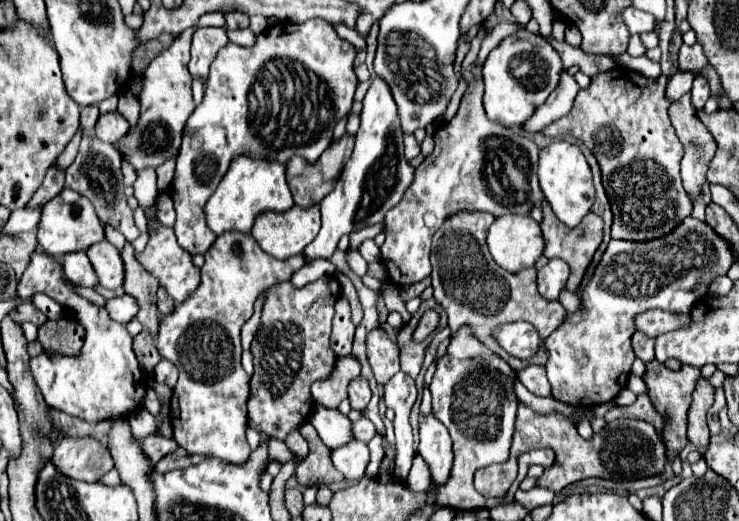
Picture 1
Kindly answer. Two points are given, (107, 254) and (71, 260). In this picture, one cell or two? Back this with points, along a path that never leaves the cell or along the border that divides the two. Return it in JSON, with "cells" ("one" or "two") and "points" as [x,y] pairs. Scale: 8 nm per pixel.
{"cells":"two","points":[[86,252],[86,255],[88,256],[90,263],[92,264],[94,273],[96,273],[97,285]]}

